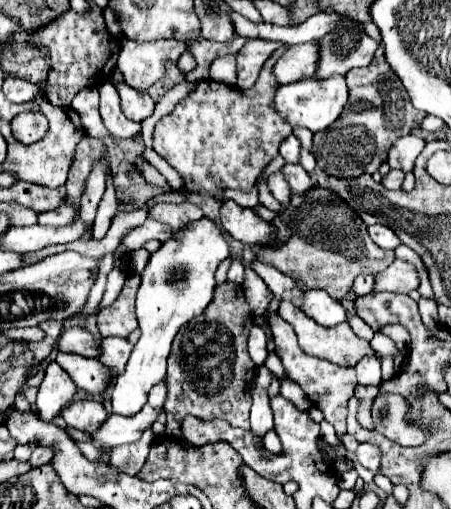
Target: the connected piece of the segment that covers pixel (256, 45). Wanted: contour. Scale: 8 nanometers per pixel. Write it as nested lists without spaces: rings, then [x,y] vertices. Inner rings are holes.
[[[261,38],[249,40],[237,54],[237,86],[241,90],[251,88],[255,84],[263,64],[267,62],[267,58],[281,46],[285,46],[285,44],[261,40]]]

